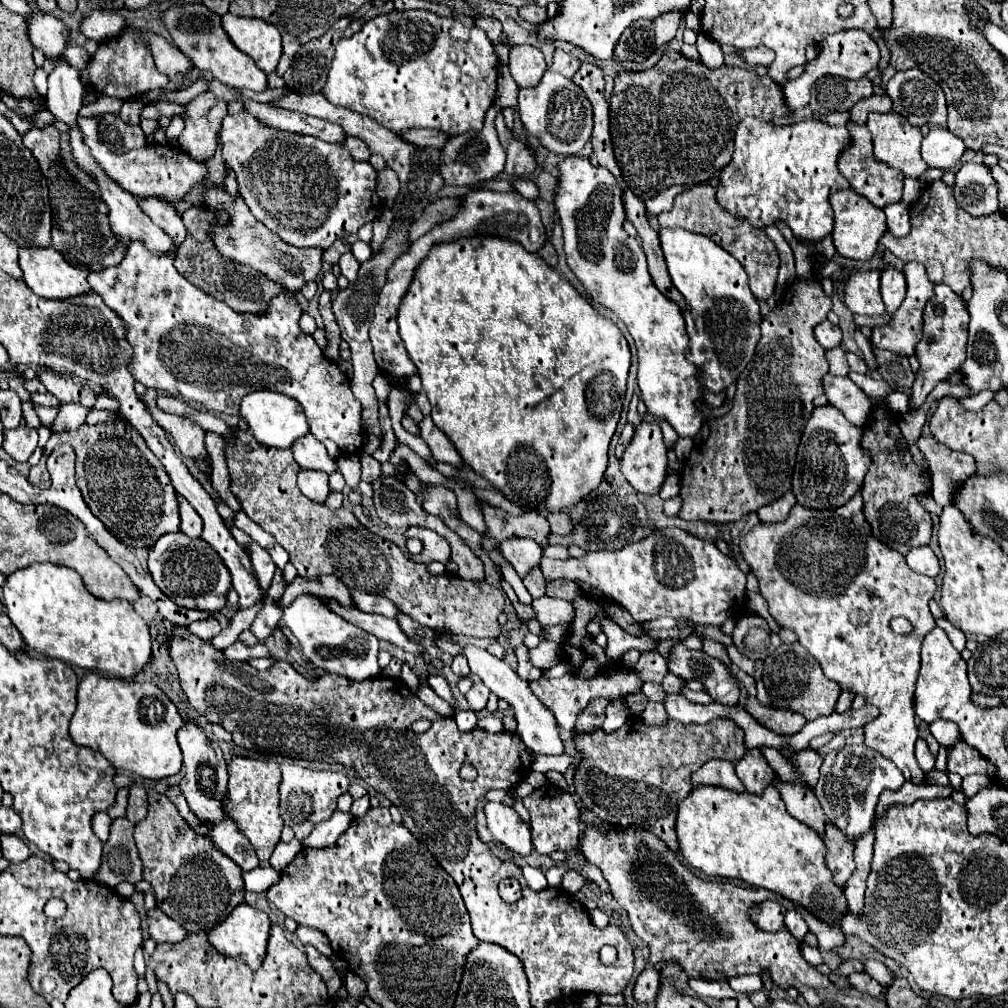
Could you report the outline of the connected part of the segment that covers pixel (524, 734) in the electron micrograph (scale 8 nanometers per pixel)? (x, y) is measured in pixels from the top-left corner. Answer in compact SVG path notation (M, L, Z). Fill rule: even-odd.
M433 629L435 635L439 637L447 637L451 643L459 645L461 647L461 655L467 659L469 667L471 667L471 673L477 675L499 699L507 701L513 711L515 711L515 721L517 721L517 735L521 737L521 741L531 749L531 753L541 753L541 755L563 755L563 741L559 739L559 731L557 731L557 719L555 715L531 693L527 681L519 679L517 673L501 659L493 657L491 653L487 653L485 649L481 647L475 647L471 643L457 643L457 637L451 635L449 631L443 631L443 629Z

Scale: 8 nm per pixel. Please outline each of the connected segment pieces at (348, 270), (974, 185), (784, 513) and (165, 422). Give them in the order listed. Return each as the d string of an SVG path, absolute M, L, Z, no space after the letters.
M345 253L339 259L339 267L341 267L341 275L345 275L351 283L357 279L357 271L359 271L359 261L353 257L353 253Z
M961 163L955 173L953 195L959 207L973 217L991 215L999 207L995 179L991 177L991 171L979 163Z
M789 491L781 499L777 499L775 503L761 507L757 511L757 515L759 515L761 523L779 523L779 521L785 521L789 517L789 511L793 505L795 505L795 495Z
M145 405L145 407L147 407L147 411L151 411L151 417L155 419L155 423L167 435L171 435L171 439L175 441L175 445L181 449L181 453L185 457L189 457L193 461L203 459L207 465L211 465L211 457L205 449L205 429L201 429L189 417L165 413L159 407L149 407L149 405Z

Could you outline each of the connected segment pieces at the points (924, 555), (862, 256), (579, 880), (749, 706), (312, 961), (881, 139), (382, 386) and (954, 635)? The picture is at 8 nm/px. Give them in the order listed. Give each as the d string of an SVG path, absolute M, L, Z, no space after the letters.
M917 547L917 549L909 551L907 565L913 571L929 575L929 577L937 577L937 573L939 573L939 561L937 561L935 553L931 551L931 547Z
M841 189L841 191L833 193L829 197L829 203L835 213L835 227L833 227L831 239L833 239L837 253L845 259L855 259L855 261L871 259L881 235L887 231L883 209L871 205L863 195L855 193L853 189Z
M569 871L565 877L563 877L563 883L561 883L561 887L565 889L565 891L569 891L569 893L577 893L577 891L581 891L585 885L589 885L589 879L585 879L583 875L577 875L575 871Z
M747 697L745 701L745 709L747 713L761 723L763 727L771 729L777 735L795 735L803 725L805 725L805 717L799 713L791 713L791 711L777 711L771 707L761 705L755 697Z
M311 945L305 947L305 953L307 953L307 959L309 959L309 965L323 977L329 993L333 995L341 987L341 979L339 979L337 971L335 971L333 963L325 955L321 955L315 947L311 947Z
M889 111L889 113L869 113L867 119L867 127L873 135L873 147L875 147L875 159L887 163L889 167L895 167L899 171L903 171L907 177L919 177L925 169L927 163L921 159L919 147L921 147L921 131L919 127L907 123L907 119L903 119L897 111Z
M378 374L373 380L372 385L378 400L387 402L390 391L390 383L387 381L387 379Z
M944 617L935 619L935 622L937 626L941 627L947 633L947 637L953 643L955 649L959 649L959 651L965 649L965 633L963 631L959 631L955 625L951 625Z

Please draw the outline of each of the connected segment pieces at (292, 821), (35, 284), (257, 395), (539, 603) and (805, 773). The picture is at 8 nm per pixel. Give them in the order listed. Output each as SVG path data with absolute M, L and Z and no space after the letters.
M281 765L283 781L281 781L281 803L279 813L287 827L295 831L295 837L303 841L311 829L329 819L337 809L337 797L343 795L349 787L349 779L341 771L311 771L297 765Z
M23 247L23 249L19 249L19 265L23 269L25 283L41 299L69 299L69 297L85 295L91 291L91 287L87 283L87 271L67 263L63 259L63 255L59 251L55 251L53 247L45 247L45 249Z
M251 391L249 395L245 395L245 399L239 405L239 417L247 421L253 437L267 447L289 449L295 439L309 433L309 425L307 425L301 405L295 399L283 393L275 393L275 391Z
M539 597L533 601L533 611L535 611L535 617L539 621L543 621L545 625L565 625L565 623L571 623L573 621L573 605L565 599L555 599L555 597Z
M761 745L759 751L763 753L763 757L769 761L769 765L773 767L773 770L782 781L801 781L809 783L811 787L817 783L819 767L823 763L823 757L813 747L807 747L807 749L799 751L799 753L795 753L791 763L789 763L789 759L779 755L777 749L773 749L773 747Z

